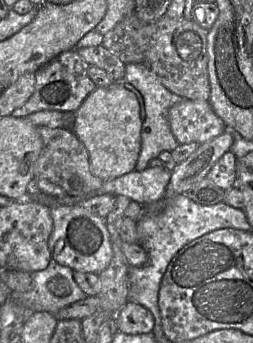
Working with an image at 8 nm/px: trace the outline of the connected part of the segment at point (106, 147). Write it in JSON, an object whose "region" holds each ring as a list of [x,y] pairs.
{"region":[[[123,83],[96,87],[75,112],[73,132],[89,154],[93,175],[109,181],[135,170],[141,150],[142,119],[137,96]]]}

